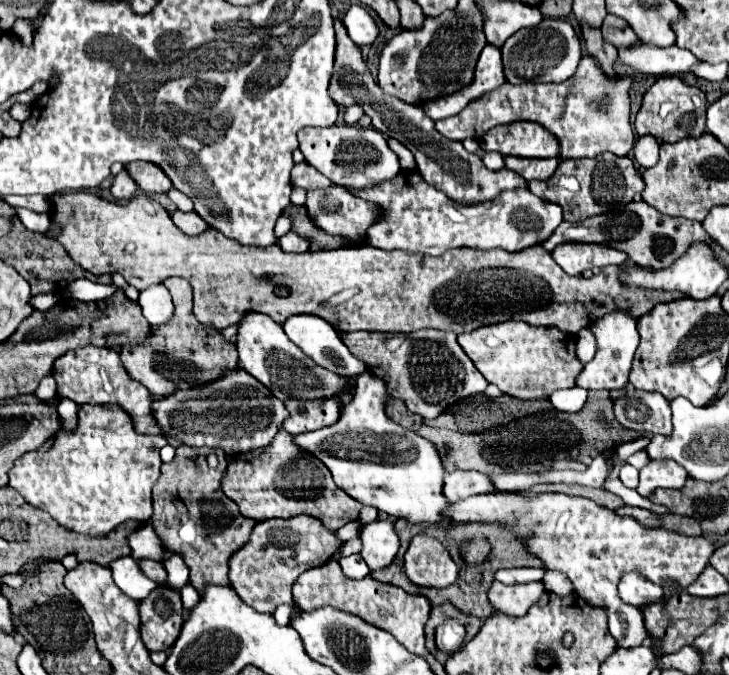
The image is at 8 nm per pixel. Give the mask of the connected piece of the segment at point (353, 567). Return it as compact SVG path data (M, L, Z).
M352 554L346 558L340 558L340 568L348 578L364 578L370 574L370 568L366 566L366 562L362 560L360 554Z

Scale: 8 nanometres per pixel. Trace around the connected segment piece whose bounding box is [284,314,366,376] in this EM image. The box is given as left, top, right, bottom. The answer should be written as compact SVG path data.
M312 314L290 316L284 322L284 332L310 360L314 360L316 364L320 364L322 368L326 368L330 372L336 372L340 376L354 376L354 374L366 372L366 366L350 354L350 350L342 342L340 334L334 328L330 328L330 324L324 318L318 318L318 316L312 316Z

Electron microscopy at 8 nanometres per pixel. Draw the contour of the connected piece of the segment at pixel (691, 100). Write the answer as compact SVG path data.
M664 76L658 78L652 88L646 90L634 126L640 136L650 134L658 138L660 144L678 142L682 138L696 138L706 130L706 108L708 102L702 90L684 84L678 76Z

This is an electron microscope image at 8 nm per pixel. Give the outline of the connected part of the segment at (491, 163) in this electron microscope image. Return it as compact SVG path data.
M484 152L482 160L484 160L486 168L490 168L490 170L500 170L504 166L504 156L498 152Z

